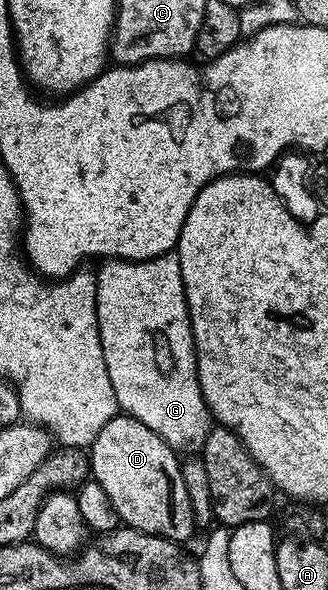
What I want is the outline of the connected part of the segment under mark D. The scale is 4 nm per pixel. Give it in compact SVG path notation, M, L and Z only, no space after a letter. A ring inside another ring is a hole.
M119 413L95 437L91 445L91 475L103 487L111 505L116 509L120 522L145 535L158 535L164 539L172 539L181 545L194 538L195 520L193 506L187 497L187 485L181 472L182 460L177 459L178 452L166 443L159 433L147 429L143 421L133 419L130 415Z

